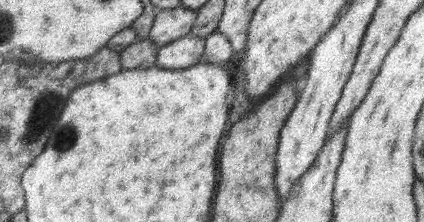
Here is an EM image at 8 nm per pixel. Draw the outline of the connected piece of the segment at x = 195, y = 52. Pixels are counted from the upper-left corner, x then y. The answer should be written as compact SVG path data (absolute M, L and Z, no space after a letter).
M190 33L159 48L155 66L166 69L182 69L200 63L205 51L205 38Z

